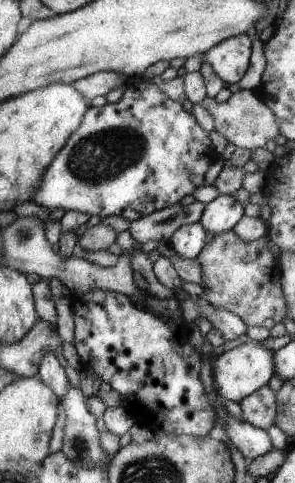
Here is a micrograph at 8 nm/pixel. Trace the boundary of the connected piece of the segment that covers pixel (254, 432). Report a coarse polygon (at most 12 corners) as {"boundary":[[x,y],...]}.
{"boundary":[[229,414],[224,430],[246,461],[274,448],[267,431]]}

